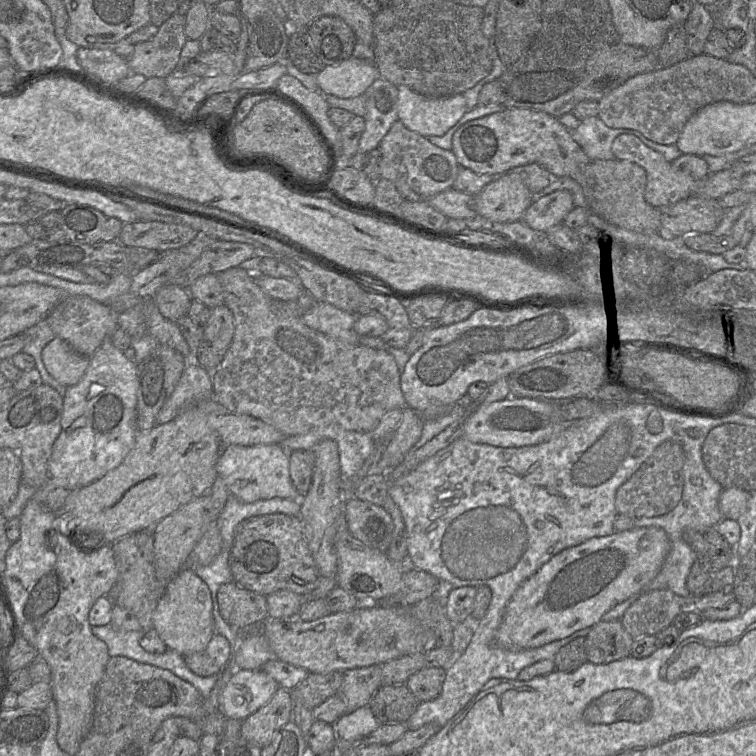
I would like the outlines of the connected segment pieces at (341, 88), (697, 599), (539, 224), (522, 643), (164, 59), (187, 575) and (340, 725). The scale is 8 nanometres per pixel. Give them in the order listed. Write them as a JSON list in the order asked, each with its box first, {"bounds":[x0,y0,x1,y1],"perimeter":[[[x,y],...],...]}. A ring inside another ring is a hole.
[{"bounds":[316,56,378,98],"perimeter":[[[351,56],[338,65],[325,66],[316,80],[322,94],[353,98],[364,94],[378,76],[375,63]]]},{"bounds":[621,586,736,638],"perimeter":[[[732,586],[728,587],[728,592],[690,595],[683,597],[666,589],[652,590],[642,594],[624,613],[621,623],[624,629],[633,637],[639,638],[646,635],[656,635],[664,628],[672,625],[674,618],[682,613],[699,612],[703,613],[710,608],[719,608],[732,601],[736,601],[732,592]]]},{"bounds":[522,190,573,232],"perimeter":[[[559,190],[549,195],[535,197],[522,220],[530,228],[546,232],[551,227],[562,223],[573,208],[572,195],[568,191]]]},{"bounds":[495,527,671,650],"perimeter":[[[634,527],[626,531],[591,538],[554,555],[515,591],[495,634],[496,646],[507,650],[538,648],[561,640],[574,632],[593,627],[617,604],[638,593],[661,569],[671,544],[659,527]]]},{"bounds":[126,12,187,79],"perimeter":[[[175,12],[154,37],[135,44],[132,56],[126,59],[131,72],[163,79],[174,73],[187,40],[185,22],[186,16]]]},{"bounds":[153,567,215,656],"perimeter":[[[183,567],[168,583],[153,613],[153,629],[169,649],[182,656],[203,651],[215,633],[213,603],[208,585],[190,567]]]},{"bounds":[335,706,380,743],"perimeter":[[[369,706],[345,713],[335,723],[338,742],[352,743],[370,735],[380,726],[380,722]]]}]

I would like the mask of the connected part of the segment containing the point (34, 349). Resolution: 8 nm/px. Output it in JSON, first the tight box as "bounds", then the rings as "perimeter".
{"bounds":[21,318,67,398],"perimeter":[[[48,318],[41,320],[21,334],[25,337],[25,346],[22,352],[34,358],[35,368],[39,371],[42,382],[54,388],[64,398],[67,387],[50,375],[42,359],[43,349],[56,337],[48,323]]]}

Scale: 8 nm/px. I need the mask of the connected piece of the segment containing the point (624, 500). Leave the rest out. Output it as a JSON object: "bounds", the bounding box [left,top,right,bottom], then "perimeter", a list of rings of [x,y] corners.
{"bounds":[615,441,684,518],"perimeter":[[[673,441],[661,443],[639,469],[616,492],[615,506],[619,514],[632,518],[662,516],[680,502],[684,487],[684,452]]]}

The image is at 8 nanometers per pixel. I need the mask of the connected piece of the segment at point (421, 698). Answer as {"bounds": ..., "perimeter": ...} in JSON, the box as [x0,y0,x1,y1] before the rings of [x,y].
{"bounds":[405,667,445,703],"perimeter":[[[424,667],[411,675],[405,684],[419,703],[422,703],[440,695],[445,677],[444,667]]]}

